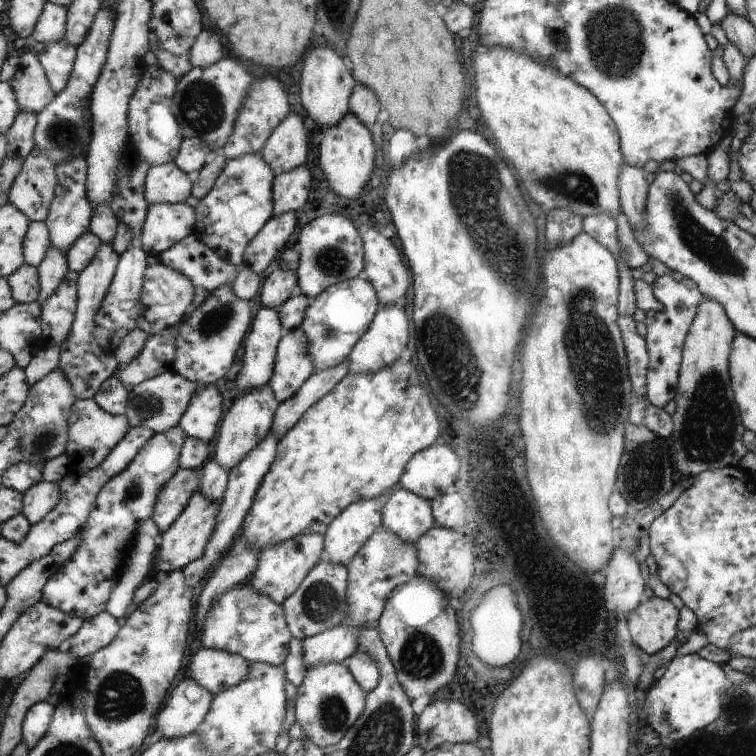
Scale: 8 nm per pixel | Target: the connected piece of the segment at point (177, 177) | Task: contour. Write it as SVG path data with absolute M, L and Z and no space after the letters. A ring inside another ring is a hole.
M176 163L154 165L147 178L146 198L148 204L184 203L191 195L194 181Z

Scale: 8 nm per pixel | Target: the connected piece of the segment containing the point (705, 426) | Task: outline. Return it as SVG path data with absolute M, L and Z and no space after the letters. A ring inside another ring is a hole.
M703 299L683 346L679 392L672 416L676 466L684 476L739 465L748 450L742 442L746 427L731 386L730 360L734 324L716 300Z

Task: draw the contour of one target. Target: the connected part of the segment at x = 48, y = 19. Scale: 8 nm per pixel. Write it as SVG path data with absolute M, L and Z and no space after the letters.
M47 2L47 8L33 34L33 43L54 44L54 42L62 42L66 38L68 20L69 9L66 6Z

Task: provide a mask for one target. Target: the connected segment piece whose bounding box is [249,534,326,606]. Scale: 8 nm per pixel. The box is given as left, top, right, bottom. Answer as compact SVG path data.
M299 534L291 541L284 542L283 545L274 546L270 550L259 553L258 566L253 572L249 585L256 592L267 594L276 604L282 606L286 602L286 598L298 590L302 580L320 562L325 552L323 534Z

